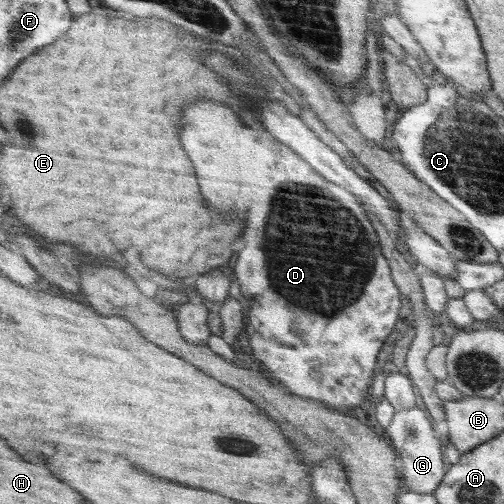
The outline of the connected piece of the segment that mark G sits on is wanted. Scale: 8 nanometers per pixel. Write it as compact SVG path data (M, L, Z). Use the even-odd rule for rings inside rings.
M418 407L409 408L408 410L395 411L392 417L391 423L386 428L390 439L392 439L393 447L398 451L398 461L400 473L402 476L402 483L404 484L404 490L414 491L418 493L433 493L443 476L447 472L446 461L442 455L441 443L438 438L438 432L434 431L434 422L426 414L425 411L418 409Z

